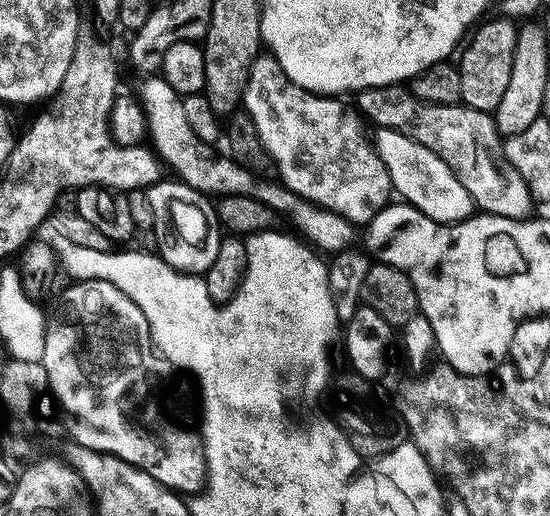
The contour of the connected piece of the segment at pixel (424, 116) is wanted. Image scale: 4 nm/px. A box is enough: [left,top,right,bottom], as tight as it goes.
[357,85,533,217]

